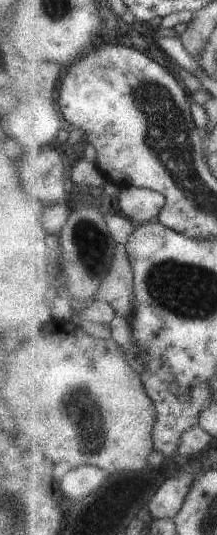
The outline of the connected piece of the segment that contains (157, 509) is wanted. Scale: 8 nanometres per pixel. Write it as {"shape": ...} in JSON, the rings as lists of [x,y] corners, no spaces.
{"shape":[[[183,473],[168,478],[150,500],[148,507],[156,518],[175,518],[190,495],[196,475]]]}

